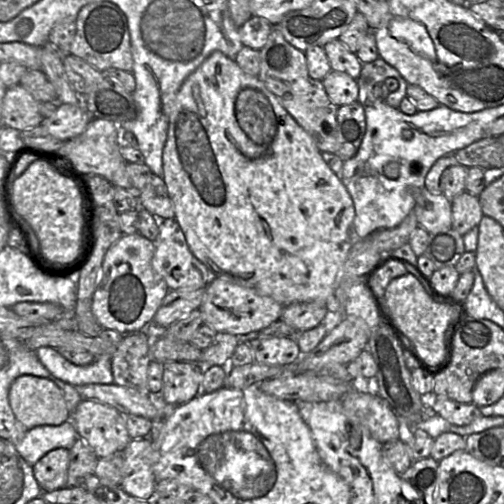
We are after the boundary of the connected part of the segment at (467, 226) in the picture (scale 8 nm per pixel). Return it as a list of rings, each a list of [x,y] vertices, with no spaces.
[[[465,191],[452,201],[452,228],[461,236],[478,227],[484,214],[478,197]]]

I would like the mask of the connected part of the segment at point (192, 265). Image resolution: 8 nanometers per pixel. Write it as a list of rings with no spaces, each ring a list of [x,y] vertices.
[[[175,218],[159,220],[160,230],[152,257],[152,268],[165,281],[170,290],[196,290],[206,288],[211,281],[209,269],[190,251],[184,233]]]

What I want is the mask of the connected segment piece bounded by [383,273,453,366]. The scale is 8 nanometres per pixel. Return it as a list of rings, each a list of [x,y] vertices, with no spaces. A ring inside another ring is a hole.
[[[410,273],[394,279],[387,286],[383,300],[398,328],[413,342],[424,361],[432,366],[442,363],[445,357],[444,333],[453,309],[434,302],[420,281]]]

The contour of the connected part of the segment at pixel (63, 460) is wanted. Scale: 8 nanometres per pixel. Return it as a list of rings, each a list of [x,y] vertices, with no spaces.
[[[57,448],[49,451],[33,468],[33,474],[44,492],[66,486],[69,467],[69,450]]]

